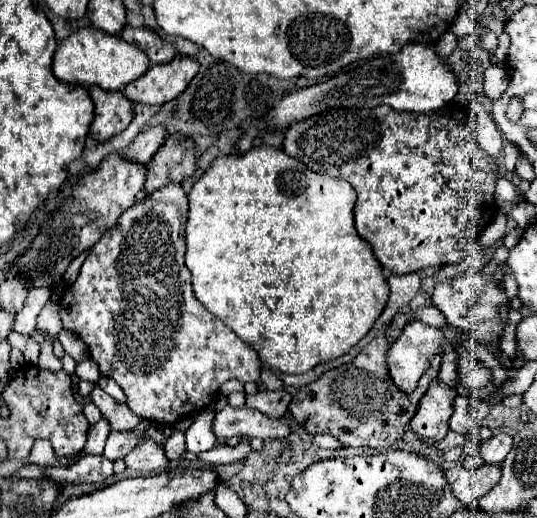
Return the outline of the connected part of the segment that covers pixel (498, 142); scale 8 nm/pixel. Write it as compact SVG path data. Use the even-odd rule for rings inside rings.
M478 103L476 107L476 115L478 115L478 143L480 147L494 159L500 159L500 151L502 151L502 133L496 127L496 123L492 121L492 115L488 111L488 107L484 103Z

